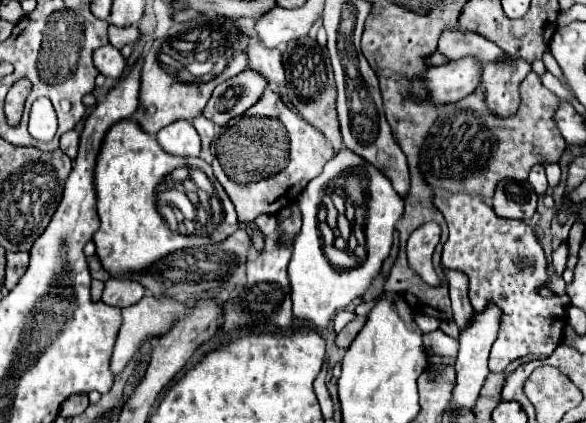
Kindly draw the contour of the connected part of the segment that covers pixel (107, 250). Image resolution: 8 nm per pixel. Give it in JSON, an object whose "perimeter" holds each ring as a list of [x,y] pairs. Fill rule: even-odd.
{"perimeter":[[[128,118],[120,120],[106,132],[100,152],[96,156],[94,166],[94,188],[96,188],[96,212],[100,218],[100,228],[94,234],[96,254],[102,260],[104,268],[112,276],[122,276],[130,270],[144,270],[152,262],[160,260],[162,256],[186,248],[186,246],[202,246],[218,244],[226,236],[236,231],[236,211],[234,205],[216,180],[211,165],[200,158],[182,158],[182,156],[170,156],[162,150],[156,136],[150,136],[148,132],[142,132],[138,128],[138,122]],[[186,166],[202,170],[211,180],[215,195],[221,202],[223,220],[214,228],[214,232],[208,236],[185,236],[178,232],[170,232],[166,222],[156,210],[156,186],[168,176],[174,168]]]}

